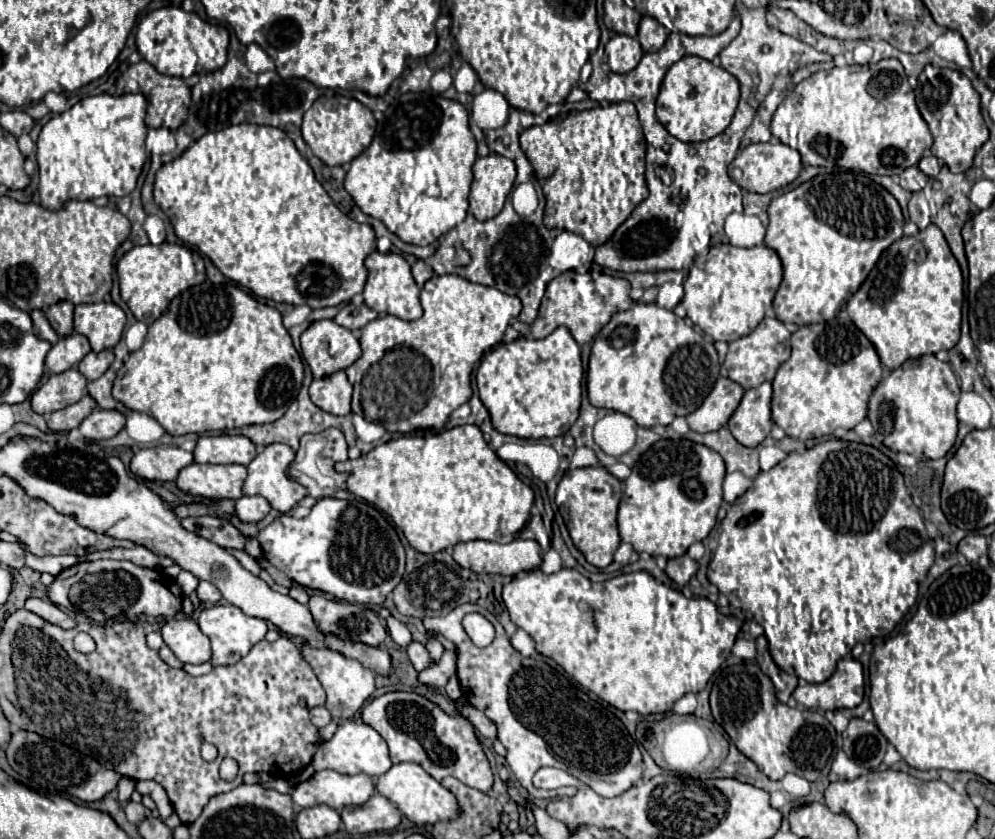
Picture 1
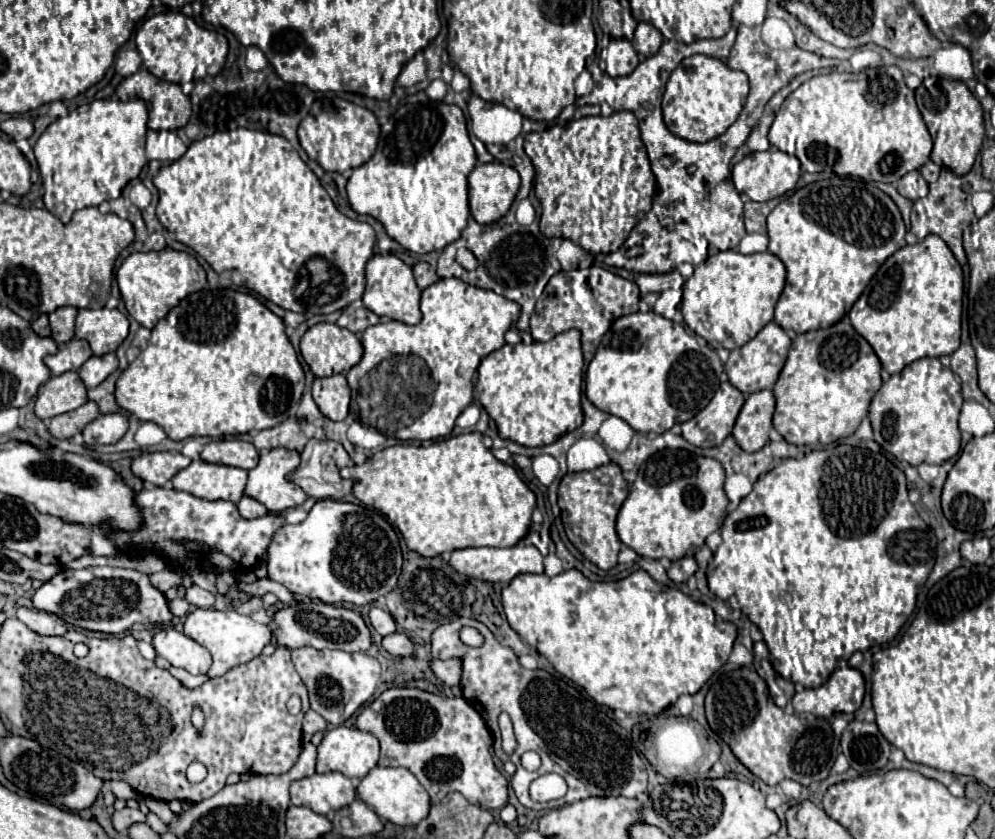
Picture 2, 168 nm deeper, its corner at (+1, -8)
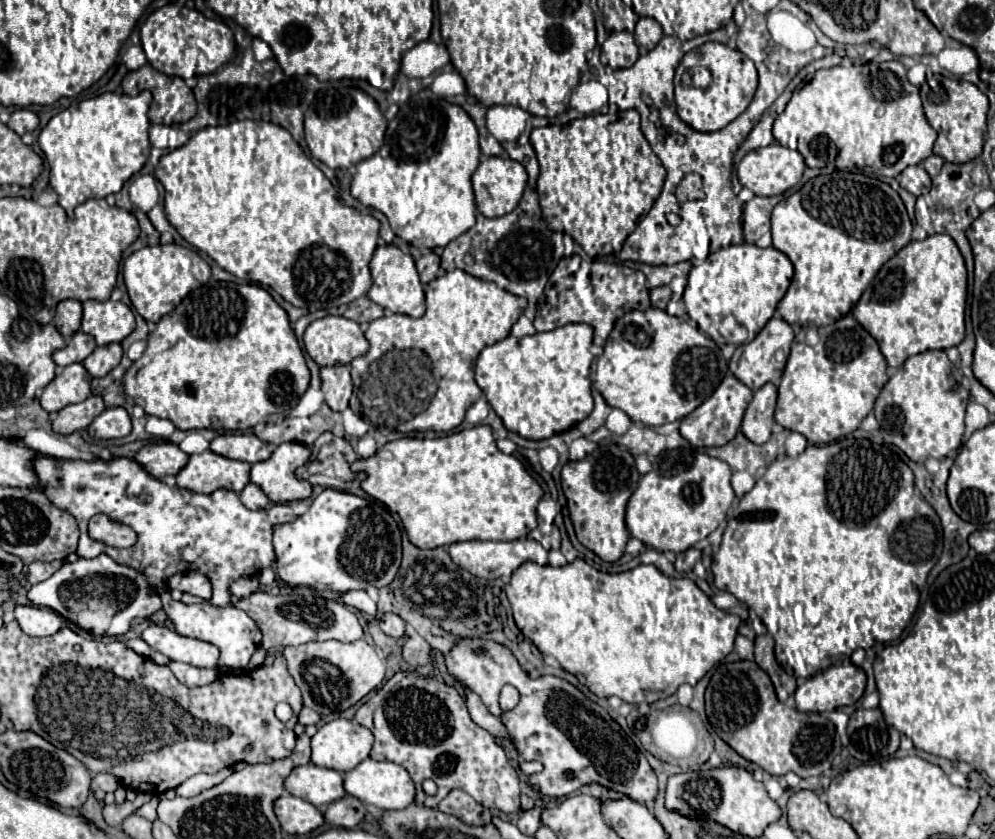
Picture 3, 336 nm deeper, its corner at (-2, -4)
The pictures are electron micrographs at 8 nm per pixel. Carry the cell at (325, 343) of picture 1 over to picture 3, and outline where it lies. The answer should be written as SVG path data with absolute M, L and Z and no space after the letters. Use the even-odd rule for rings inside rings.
M328 315L308 325L304 347L320 367L350 365L368 351L368 341L356 321L342 315Z

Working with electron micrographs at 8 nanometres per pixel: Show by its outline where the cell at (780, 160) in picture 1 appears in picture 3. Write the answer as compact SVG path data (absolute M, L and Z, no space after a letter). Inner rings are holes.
M768 145L768 147L762 147L762 149L750 151L740 161L736 173L738 173L740 183L744 187L748 187L754 195L770 197L770 195L782 195L784 191L794 187L800 181L804 169L806 169L806 163L804 163L804 159L798 151L790 151L788 147L782 147L782 145Z

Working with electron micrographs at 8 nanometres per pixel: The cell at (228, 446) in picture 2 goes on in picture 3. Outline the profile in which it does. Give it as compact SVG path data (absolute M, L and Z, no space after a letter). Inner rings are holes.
M242 433L218 435L216 439L210 441L210 449L222 457L246 463L260 463L270 457L268 445L264 441L260 441L256 435L242 435Z

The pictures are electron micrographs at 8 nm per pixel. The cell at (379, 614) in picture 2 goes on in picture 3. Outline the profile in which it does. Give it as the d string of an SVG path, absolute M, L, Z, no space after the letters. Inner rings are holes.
M350 591L350 593L344 593L340 599L342 599L342 603L346 603L346 605L350 605L354 609L360 609L370 617L376 617L376 613L378 613L376 603L368 597L366 591Z

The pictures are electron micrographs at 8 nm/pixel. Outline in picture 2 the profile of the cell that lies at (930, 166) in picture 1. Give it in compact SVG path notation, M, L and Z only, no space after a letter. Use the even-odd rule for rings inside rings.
M929 161L929 163L925 163L919 171L921 171L921 175L925 177L925 181L927 181L927 183L933 183L933 181L939 177L941 167L939 167L939 165L935 165L933 161Z

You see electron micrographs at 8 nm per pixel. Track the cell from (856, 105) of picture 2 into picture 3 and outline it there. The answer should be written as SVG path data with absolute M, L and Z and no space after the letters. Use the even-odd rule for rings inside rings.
M888 61L888 63L866 63L866 65L862 65L862 67L854 67L854 65L852 65L852 67L840 67L840 65L838 65L838 67L832 67L832 69L820 69L808 83L804 83L802 87L798 87L798 89L793 92L790 101L784 109L784 113L776 117L776 121L774 121L774 137L776 137L776 141L778 141L780 145L800 151L808 167L818 167L818 169L826 167L828 161L830 161L830 145L832 145L832 163L836 165L836 169L844 171L848 169L860 169L860 167L868 165L868 167L874 169L874 173L876 173L878 177L896 177L896 175L900 175L908 165L918 165L918 163L922 163L926 157L932 155L932 145L934 145L934 141L936 141L936 131L934 131L934 129L930 127L930 123L926 121L924 111L922 111L920 93L918 93L918 89L908 81L906 69L902 67L902 63L898 63L898 61Z

